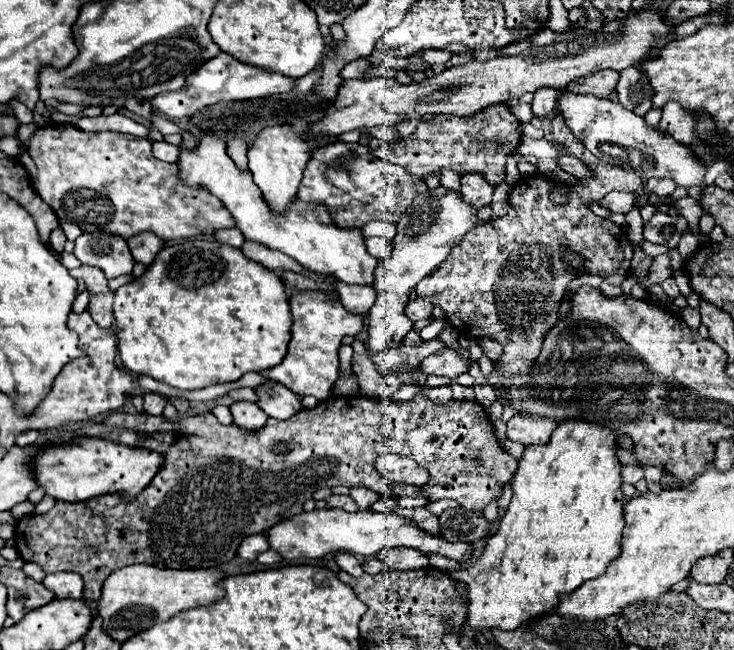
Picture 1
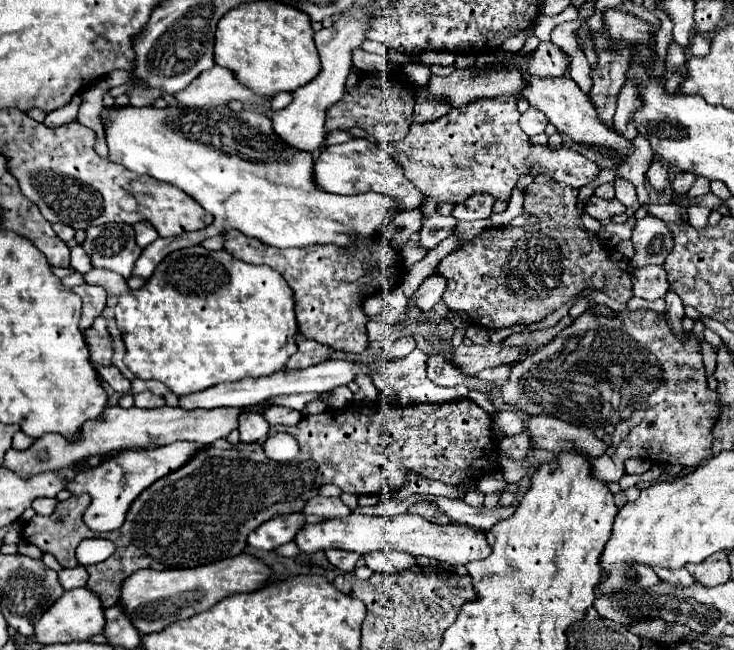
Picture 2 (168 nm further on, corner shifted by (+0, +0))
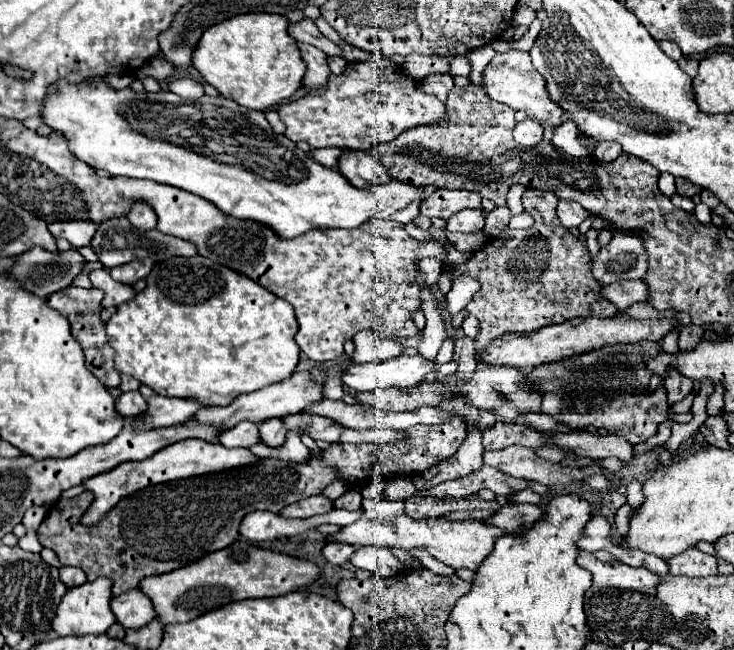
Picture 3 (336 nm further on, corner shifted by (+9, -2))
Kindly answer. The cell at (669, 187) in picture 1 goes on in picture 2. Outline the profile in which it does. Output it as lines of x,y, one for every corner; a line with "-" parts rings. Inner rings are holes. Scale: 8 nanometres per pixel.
681,171
675,175
675,181
671,181
671,189
675,189
675,193
687,193
691,183
693,183
695,175
693,173
687,173
687,171

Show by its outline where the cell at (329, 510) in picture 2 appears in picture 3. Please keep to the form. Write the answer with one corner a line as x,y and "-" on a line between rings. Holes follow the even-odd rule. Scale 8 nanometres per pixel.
316,495
316,497
306,497
306,499
300,499
298,503
282,507
280,515
286,519
308,519
328,511
332,511
332,501
326,495

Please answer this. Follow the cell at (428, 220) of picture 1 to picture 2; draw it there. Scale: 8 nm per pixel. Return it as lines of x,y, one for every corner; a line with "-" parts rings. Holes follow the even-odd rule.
423,225
419,231
419,243
425,251
431,251
439,245
439,241
443,241
451,231
449,229
429,229
427,225

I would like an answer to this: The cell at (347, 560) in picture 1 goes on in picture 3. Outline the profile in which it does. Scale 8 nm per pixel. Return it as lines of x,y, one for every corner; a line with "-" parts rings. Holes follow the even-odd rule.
326,543
326,547
322,549
322,555
332,565
346,565
352,553
354,553
354,547
348,543

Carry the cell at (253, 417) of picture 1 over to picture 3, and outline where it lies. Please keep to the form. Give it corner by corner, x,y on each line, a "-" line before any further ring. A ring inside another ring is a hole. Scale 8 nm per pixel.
242,421
224,433
220,437
220,443
224,447
252,447
252,445
260,443
258,425
250,423
250,421

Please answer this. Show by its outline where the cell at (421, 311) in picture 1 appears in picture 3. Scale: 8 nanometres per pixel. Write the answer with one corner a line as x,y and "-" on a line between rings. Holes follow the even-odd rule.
424,257
418,263
418,271
420,271
420,279
424,281
424,285
434,285
440,277
442,261
438,257

